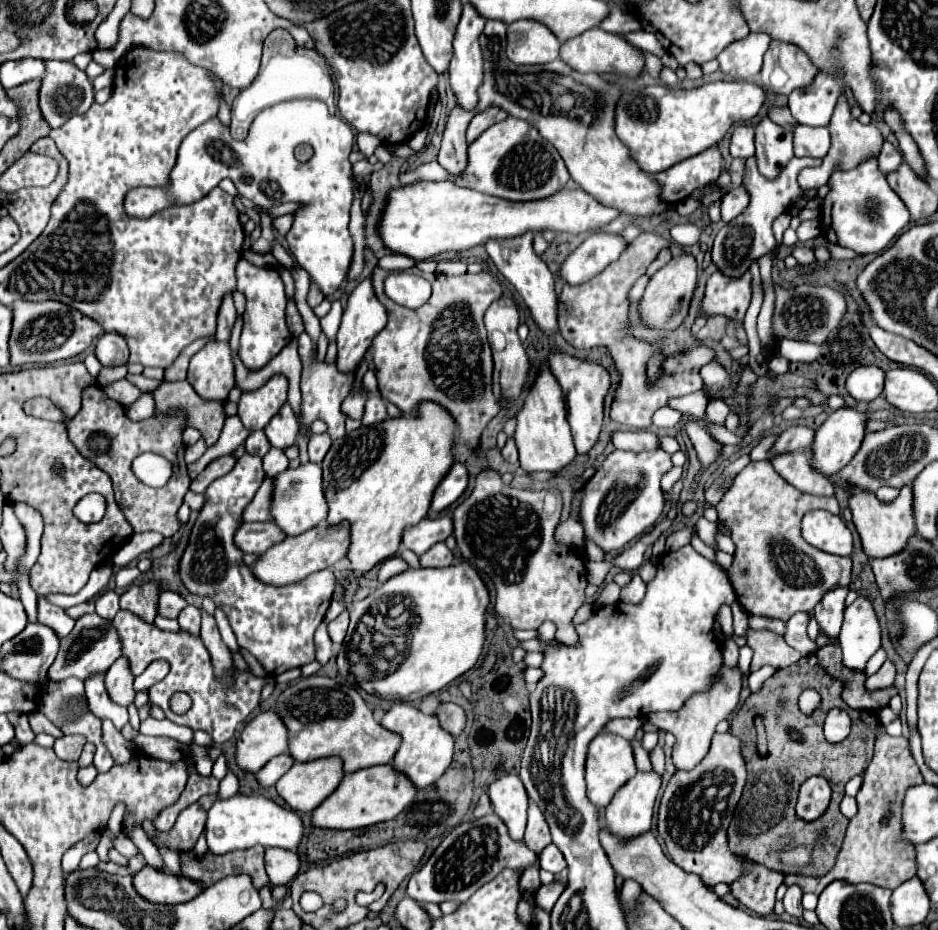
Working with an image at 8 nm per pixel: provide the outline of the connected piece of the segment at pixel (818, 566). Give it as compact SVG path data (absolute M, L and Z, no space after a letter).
M750 461L736 475L732 487L716 505L716 509L718 509L718 517L730 527L732 531L730 537L736 543L734 565L730 567L730 577L736 591L736 599L748 613L788 621L798 611L812 611L816 603L822 599L822 595L826 595L826 591L832 591L834 587L850 585L850 569L852 569L850 557L828 555L820 549L810 547L800 537L800 521L804 513L808 513L810 509L840 511L836 497L816 497L816 495L802 493L790 483L786 483L768 461Z

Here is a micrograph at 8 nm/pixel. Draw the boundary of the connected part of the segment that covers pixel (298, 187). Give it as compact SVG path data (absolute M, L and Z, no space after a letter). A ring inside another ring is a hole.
M296 99L296 101L286 101L278 103L266 111L262 111L248 133L248 139L244 141L234 141L230 135L230 129L224 127L218 119L210 119L208 123L200 125L194 129L180 145L178 151L178 161L170 173L170 183L168 187L138 187L132 189L126 195L126 213L134 217L150 217L166 207L172 205L190 205L198 199L202 199L212 187L216 187L222 179L232 179L236 185L238 193L246 199L250 199L256 207L260 209L270 209L288 201L304 203L302 209L294 213L294 225L288 231L288 249L296 263L308 271L312 281L322 289L324 295L332 295L342 281L346 279L346 273L352 263L352 237L348 231L350 223L350 205L352 205L352 163L348 155L352 153L354 145L354 133L346 121L342 121L336 115L330 115L326 109L326 103L314 101L314 99ZM300 143L308 143L314 147L312 159L306 163L300 163L294 159L294 149Z

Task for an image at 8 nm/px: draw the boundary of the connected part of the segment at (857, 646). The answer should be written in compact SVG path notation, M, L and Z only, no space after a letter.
M858 597L846 607L838 643L842 649L842 665L854 671L862 671L868 659L880 649L880 625L866 597Z

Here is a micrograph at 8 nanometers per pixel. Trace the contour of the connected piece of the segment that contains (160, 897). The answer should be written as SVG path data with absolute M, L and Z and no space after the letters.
M150 865L142 867L134 875L132 883L138 895L150 903L186 903L202 891L202 885L198 881L176 877L172 873L162 875Z

